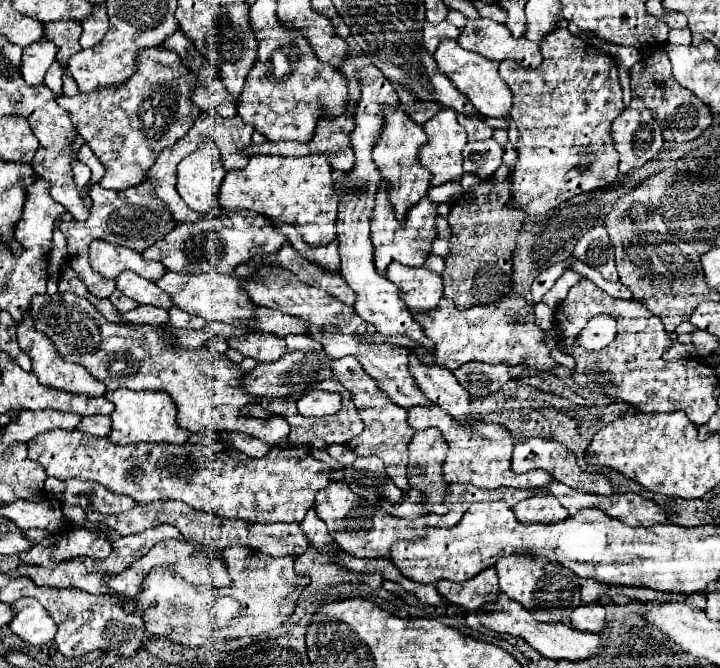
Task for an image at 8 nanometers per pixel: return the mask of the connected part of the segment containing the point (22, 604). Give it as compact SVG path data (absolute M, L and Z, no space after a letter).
M22 598L12 608L18 612L10 624L10 630L18 634L22 640L40 646L54 638L56 624L48 616L48 612L42 608L40 602L34 598Z

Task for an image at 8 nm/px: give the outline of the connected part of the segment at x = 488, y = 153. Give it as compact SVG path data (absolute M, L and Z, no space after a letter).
M496 140L486 142L468 142L462 156L464 156L464 172L474 174L480 180L490 178L502 164L504 146L500 146Z

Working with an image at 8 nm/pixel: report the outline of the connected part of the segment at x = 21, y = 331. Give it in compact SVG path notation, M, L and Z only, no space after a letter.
M28 310L24 314L24 320L18 324L18 344L32 358L32 370L44 386L62 390L62 392L70 392L70 394L84 394L84 396L104 396L106 394L106 386L102 382L98 382L96 378L92 378L92 374L88 374L88 370L84 370L84 366L70 364L70 362L64 362L64 358L60 358L60 352L56 350L56 346L52 346L52 340L46 338L46 334L36 332Z

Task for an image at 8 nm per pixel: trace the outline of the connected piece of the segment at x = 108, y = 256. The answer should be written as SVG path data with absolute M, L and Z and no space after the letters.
M94 240L90 244L90 264L98 274L108 280L116 280L118 274L126 270L136 272L148 280L158 280L166 272L164 264L156 260L146 262L138 252L124 246L114 246L104 240Z

